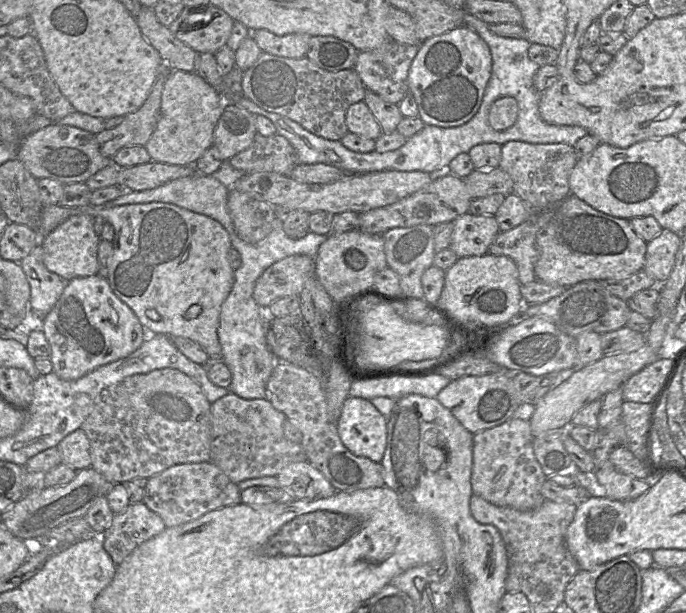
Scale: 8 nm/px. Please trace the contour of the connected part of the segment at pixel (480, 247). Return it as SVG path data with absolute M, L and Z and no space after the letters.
M465 213L453 222L450 249L458 258L482 256L488 253L500 229L494 215Z

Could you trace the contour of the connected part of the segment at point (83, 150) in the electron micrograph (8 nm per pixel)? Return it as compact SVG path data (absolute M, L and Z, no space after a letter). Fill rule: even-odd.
M52 123L25 137L16 151L16 158L36 179L50 178L63 185L85 183L91 176L111 164L111 159L101 154L94 134L59 123Z

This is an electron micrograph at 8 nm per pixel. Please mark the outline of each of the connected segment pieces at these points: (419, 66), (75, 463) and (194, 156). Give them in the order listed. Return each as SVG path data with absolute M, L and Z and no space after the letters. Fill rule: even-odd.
M463 25L420 43L408 75L409 93L415 98L425 125L457 127L477 113L491 73L488 44L477 32Z
M82 429L69 434L57 447L61 453L63 464L76 471L91 467L90 442Z
M169 69L162 92L160 117L145 145L152 161L194 166L202 154L213 146L214 130L223 107L222 95L198 73Z

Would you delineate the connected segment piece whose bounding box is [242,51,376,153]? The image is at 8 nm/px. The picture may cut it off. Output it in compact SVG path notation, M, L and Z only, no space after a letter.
M261 53L257 61L244 72L243 95L262 109L286 116L316 136L340 140L349 150L368 153L375 150L376 141L348 131L346 111L354 103L364 101L366 87L354 68L330 72L308 57L287 58Z

